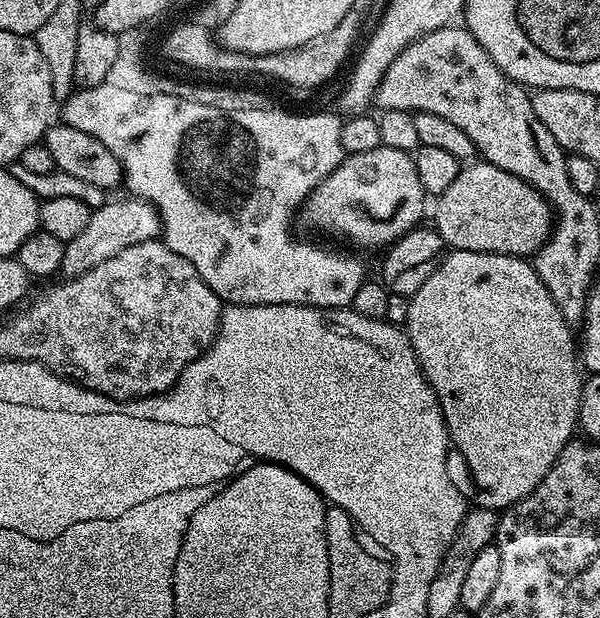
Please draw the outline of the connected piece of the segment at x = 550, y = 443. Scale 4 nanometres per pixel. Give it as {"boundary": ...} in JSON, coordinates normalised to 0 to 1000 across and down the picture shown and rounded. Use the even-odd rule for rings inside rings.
{"boundary":[[[750,405],[737,417],[725,442],[718,442],[718,448],[712,448],[705,461],[698,461],[690,477],[680,479],[680,487],[678,519],[672,524],[672,534],[682,544],[682,557],[698,584],[703,604],[708,605],[708,615],[718,623],[732,649],[753,722],[760,735],[763,730],[782,754],[782,769],[795,786],[793,819],[823,824],[853,820],[857,814],[883,801],[892,785],[898,785],[898,778],[912,772],[918,752],[925,752],[932,733],[938,733],[938,727],[963,696],[972,600],[965,592],[965,561],[958,553],[958,542],[955,549],[957,531],[938,513],[938,506],[932,506],[932,494],[918,487],[918,474],[912,474],[912,461],[898,455],[887,424],[880,417],[858,413],[815,413],[810,406]]]}

